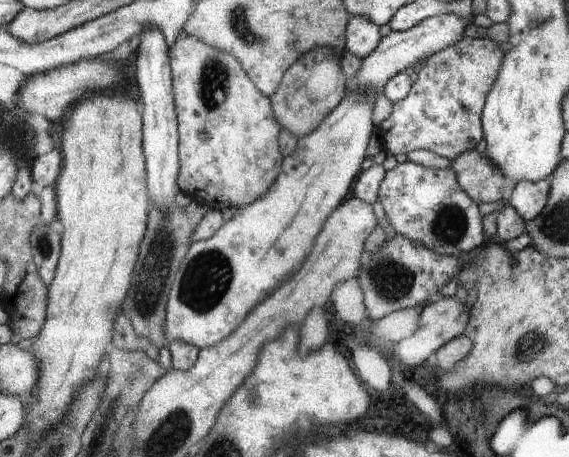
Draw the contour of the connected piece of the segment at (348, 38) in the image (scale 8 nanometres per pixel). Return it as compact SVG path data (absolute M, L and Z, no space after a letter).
M348 16L345 28L345 50L365 59L383 39L379 26L366 17Z

